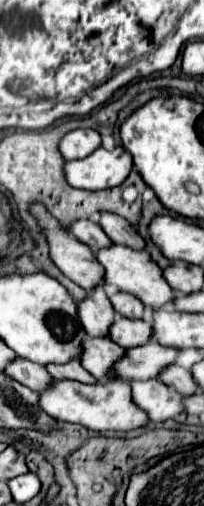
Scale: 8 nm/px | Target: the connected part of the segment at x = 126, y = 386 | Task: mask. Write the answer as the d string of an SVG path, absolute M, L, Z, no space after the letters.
M54 381L50 387L38 391L38 405L56 421L78 423L94 431L132 431L148 423L148 417L142 409L136 409L130 395L130 383L124 381L106 381L84 385L78 381Z

